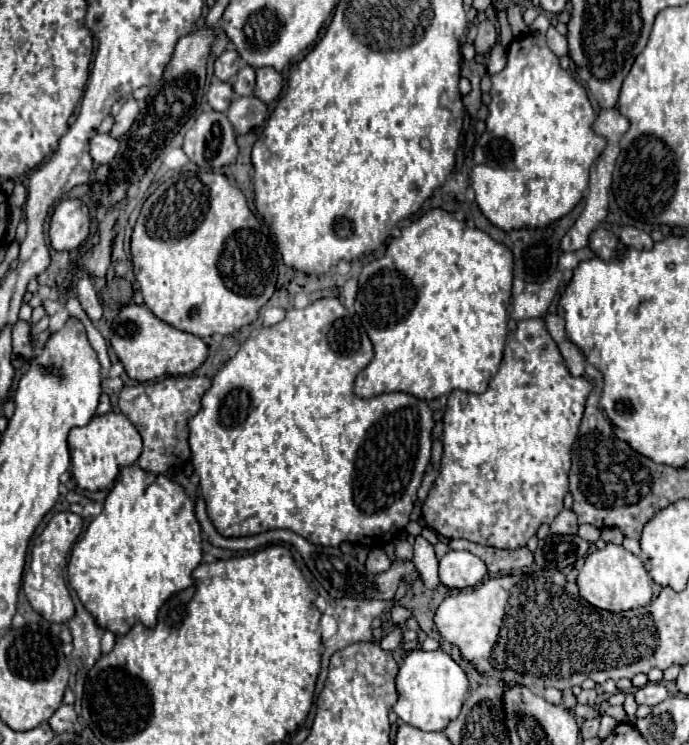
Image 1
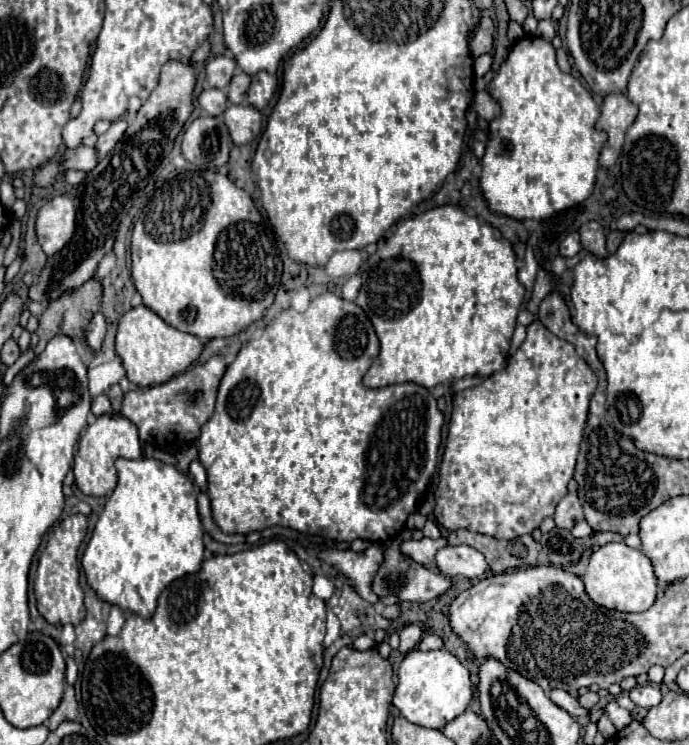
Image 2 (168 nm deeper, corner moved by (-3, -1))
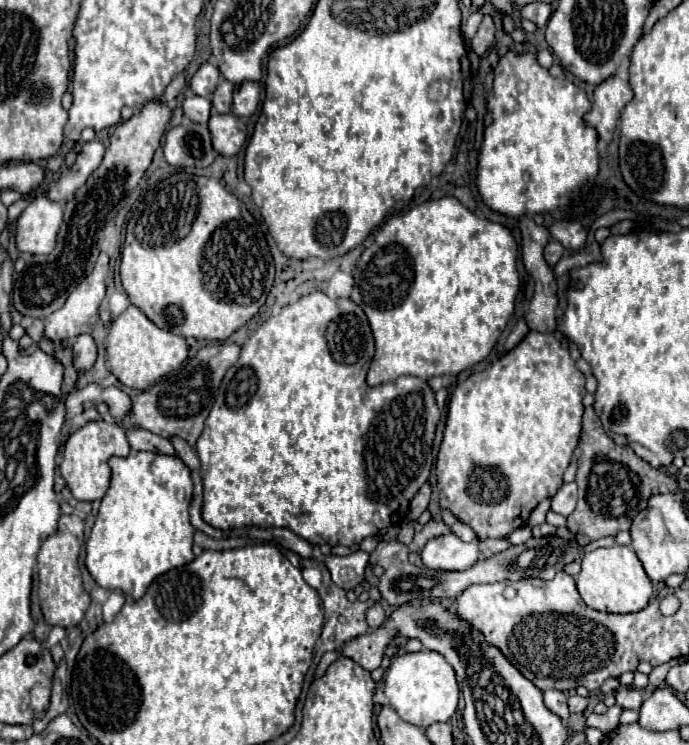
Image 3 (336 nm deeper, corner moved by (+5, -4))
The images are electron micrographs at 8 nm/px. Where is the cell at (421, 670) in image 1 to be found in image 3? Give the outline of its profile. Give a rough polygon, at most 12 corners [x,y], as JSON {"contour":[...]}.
{"contour":[[439,652],[391,660],[383,680],[401,720],[427,728],[457,712]]}

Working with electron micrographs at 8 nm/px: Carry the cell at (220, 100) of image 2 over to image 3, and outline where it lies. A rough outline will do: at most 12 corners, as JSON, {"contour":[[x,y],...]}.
{"contour":[[189,94],[183,112],[197,124],[207,124],[211,100]]}

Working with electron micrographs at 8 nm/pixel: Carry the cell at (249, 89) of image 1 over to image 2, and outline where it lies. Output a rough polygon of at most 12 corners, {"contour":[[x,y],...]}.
{"contour":[[243,71],[233,75],[227,91],[229,103],[245,103],[251,77]]}

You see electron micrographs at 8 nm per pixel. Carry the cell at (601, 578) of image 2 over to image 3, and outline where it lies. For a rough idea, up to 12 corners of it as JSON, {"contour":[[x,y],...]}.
{"contour":[[631,546],[583,556],[575,582],[589,608],[643,610],[651,580]]}

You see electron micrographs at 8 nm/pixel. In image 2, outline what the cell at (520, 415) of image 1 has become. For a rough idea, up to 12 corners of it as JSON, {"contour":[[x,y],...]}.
{"contour":[[541,321],[453,397],[437,523],[533,533],[597,377]]}

